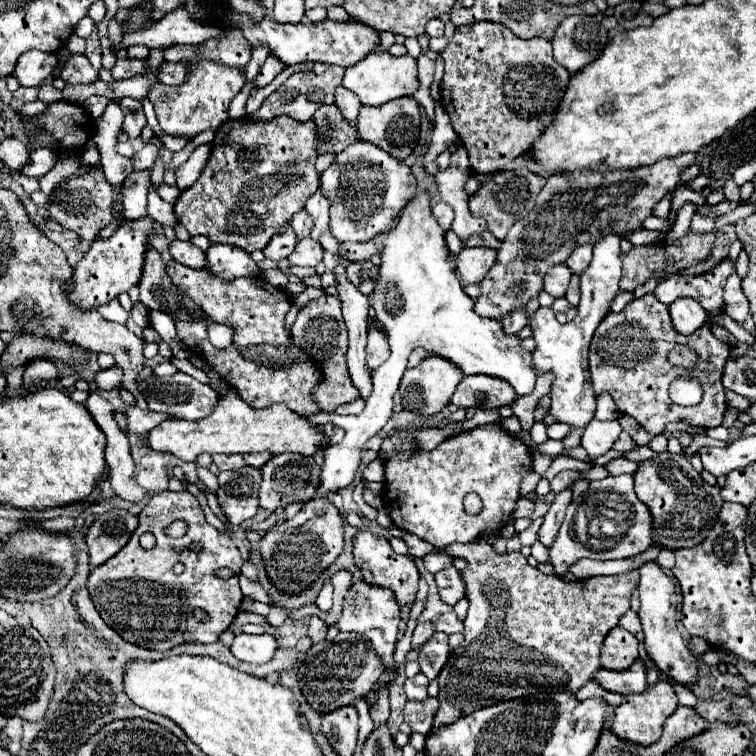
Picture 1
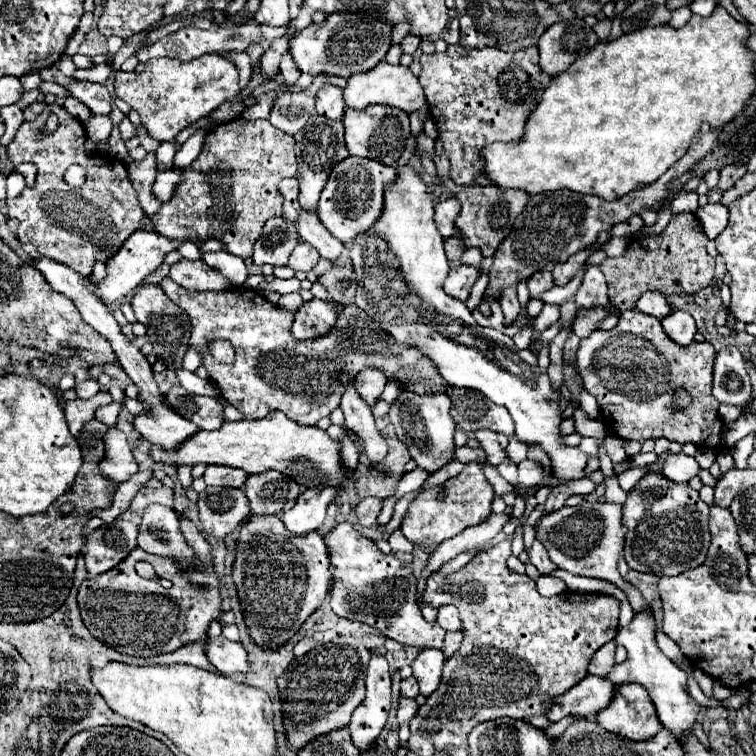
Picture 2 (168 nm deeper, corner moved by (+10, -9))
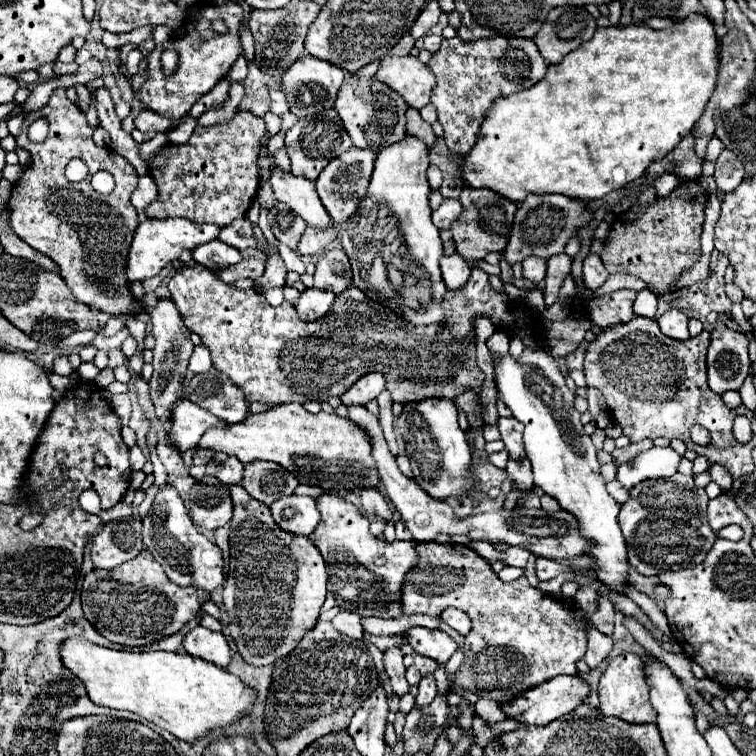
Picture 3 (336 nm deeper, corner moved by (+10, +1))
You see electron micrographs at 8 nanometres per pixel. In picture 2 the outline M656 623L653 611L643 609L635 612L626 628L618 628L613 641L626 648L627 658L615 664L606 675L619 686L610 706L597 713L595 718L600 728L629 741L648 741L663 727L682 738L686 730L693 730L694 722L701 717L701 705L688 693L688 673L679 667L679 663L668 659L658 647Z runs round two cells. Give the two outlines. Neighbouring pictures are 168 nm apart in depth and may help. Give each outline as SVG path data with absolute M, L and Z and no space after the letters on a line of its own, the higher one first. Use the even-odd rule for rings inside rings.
M643 609L635 612L630 624L624 628L619 627L616 637L617 646L626 648L627 658L620 664L615 664L607 679L617 684L633 683L642 685L649 691L652 702L656 706L656 712L663 727L667 727L678 738L686 730L693 730L694 722L701 717L701 705L698 705L688 693L686 686L688 673L679 667L679 663L668 659L656 641L657 624L653 611Z
M619 684L610 706L597 713L600 728L629 741L648 741L663 729L649 691L639 684Z

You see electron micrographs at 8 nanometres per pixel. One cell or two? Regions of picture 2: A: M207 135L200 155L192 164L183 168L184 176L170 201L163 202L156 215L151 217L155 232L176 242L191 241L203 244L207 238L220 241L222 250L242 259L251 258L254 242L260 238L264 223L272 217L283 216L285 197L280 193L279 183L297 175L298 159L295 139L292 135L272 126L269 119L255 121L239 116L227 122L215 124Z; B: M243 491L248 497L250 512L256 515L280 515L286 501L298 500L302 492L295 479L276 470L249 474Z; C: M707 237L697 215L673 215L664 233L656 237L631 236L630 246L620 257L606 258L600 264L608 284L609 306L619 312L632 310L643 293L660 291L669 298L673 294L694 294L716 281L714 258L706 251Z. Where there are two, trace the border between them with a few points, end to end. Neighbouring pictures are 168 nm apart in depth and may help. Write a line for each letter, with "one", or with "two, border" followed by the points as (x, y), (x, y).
A: one
B: one
C: one

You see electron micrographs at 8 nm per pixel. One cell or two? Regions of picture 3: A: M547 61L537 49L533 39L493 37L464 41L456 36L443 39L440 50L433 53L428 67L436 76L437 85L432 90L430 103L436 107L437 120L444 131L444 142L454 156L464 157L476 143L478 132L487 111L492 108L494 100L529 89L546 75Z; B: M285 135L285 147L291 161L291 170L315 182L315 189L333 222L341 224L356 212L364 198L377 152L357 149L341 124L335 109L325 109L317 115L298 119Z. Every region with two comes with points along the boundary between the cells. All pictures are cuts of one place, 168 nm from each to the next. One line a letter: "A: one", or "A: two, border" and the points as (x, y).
A: one
B: two, border (352, 146), (336, 156), (319, 173), (315, 182)

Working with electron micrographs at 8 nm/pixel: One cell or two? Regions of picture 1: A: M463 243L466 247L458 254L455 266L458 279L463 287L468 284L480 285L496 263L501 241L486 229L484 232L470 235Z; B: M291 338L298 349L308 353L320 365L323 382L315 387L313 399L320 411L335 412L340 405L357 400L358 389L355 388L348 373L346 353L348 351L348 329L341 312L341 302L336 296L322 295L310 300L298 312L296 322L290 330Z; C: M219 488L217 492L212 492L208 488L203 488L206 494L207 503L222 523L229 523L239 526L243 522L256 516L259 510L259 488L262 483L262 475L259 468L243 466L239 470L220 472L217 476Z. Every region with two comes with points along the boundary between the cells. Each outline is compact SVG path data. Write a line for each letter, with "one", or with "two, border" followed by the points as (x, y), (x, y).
A: two, border (466, 247), (491, 247), (497, 251)
B: one
C: two, border (216, 493), (217, 503), (229, 522)

